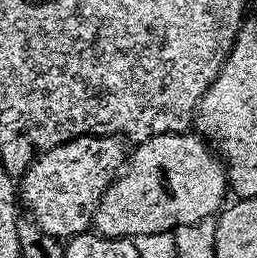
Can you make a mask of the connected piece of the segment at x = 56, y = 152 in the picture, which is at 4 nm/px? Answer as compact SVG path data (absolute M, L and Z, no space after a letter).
M85 135L41 152L20 177L20 203L30 210L29 218L59 241L87 234L102 194L124 166L122 146L123 140L112 135Z

